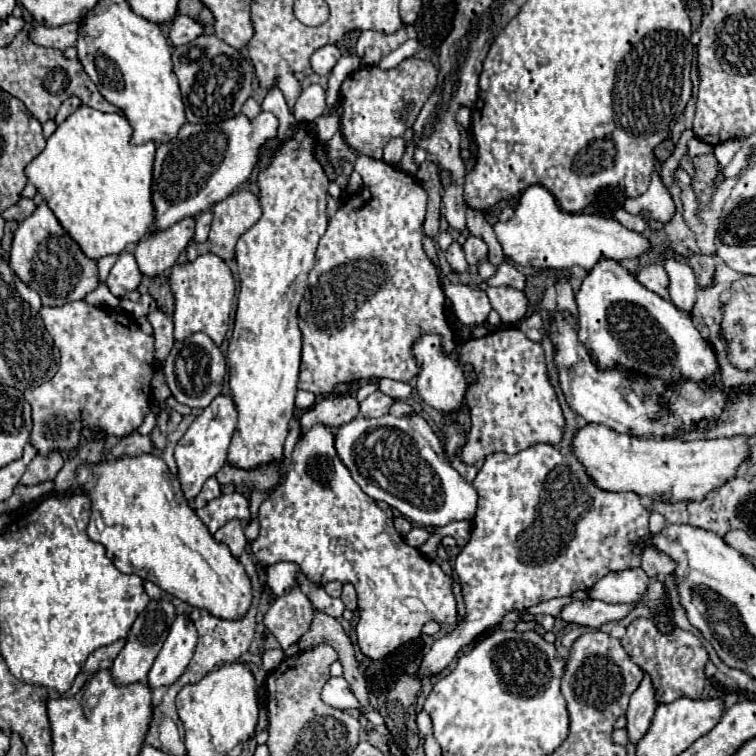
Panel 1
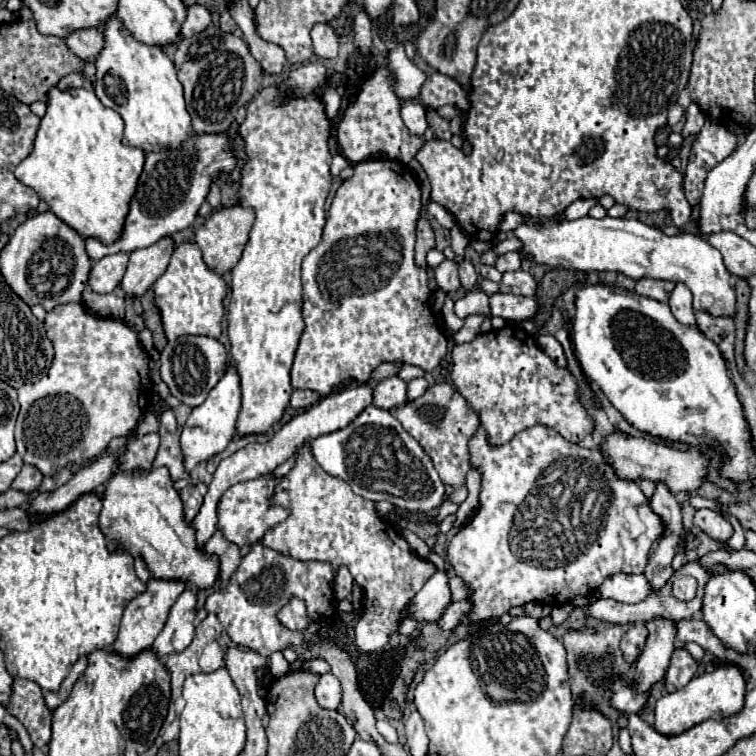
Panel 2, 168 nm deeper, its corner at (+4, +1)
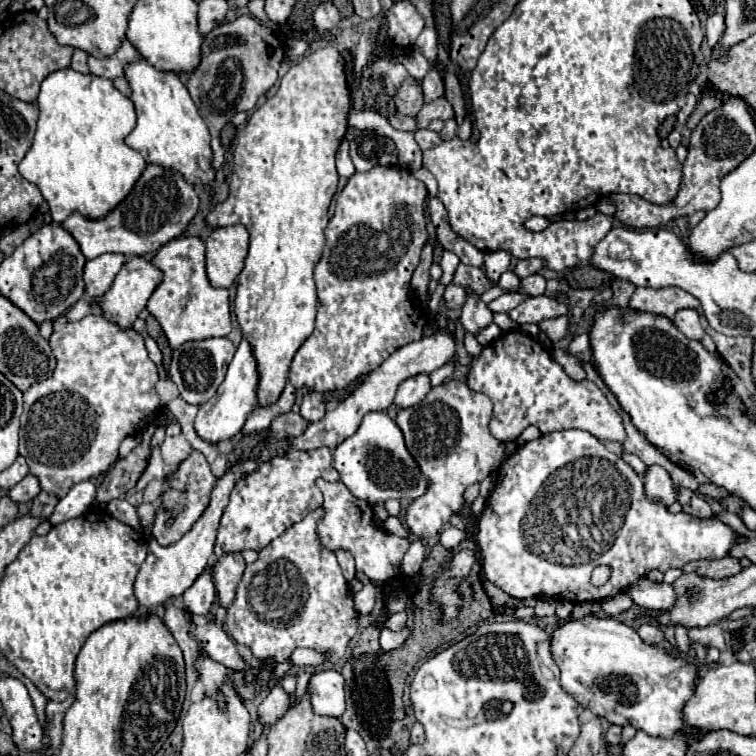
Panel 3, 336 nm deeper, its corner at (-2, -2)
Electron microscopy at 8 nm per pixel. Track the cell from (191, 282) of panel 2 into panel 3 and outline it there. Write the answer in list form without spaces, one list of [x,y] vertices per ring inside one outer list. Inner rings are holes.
[[[185,236],[167,242],[153,258],[153,264],[163,270],[163,282],[149,298],[147,310],[159,320],[173,350],[189,340],[227,336],[231,332],[229,292],[211,286],[205,272],[205,244],[199,238]]]

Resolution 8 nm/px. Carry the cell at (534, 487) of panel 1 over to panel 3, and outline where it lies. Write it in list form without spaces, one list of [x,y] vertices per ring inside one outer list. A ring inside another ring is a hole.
[[[561,430],[561,432],[551,432],[551,434],[543,434],[535,440],[529,440],[525,444],[521,444],[499,468],[497,472],[497,482],[495,488],[491,492],[491,496],[487,498],[485,510],[477,522],[477,534],[475,534],[475,542],[481,550],[481,572],[485,576],[485,580],[489,580],[491,584],[495,584],[497,588],[501,588],[505,594],[517,598],[517,600],[527,600],[527,598],[555,598],[555,600],[569,600],[573,604],[577,602],[587,602],[587,600],[595,600],[601,602],[607,596],[615,596],[619,592],[625,592],[635,580],[645,578],[651,570],[661,570],[667,572],[669,568],[683,568],[683,564],[691,562],[691,560],[701,560],[701,558],[723,558],[729,554],[731,546],[739,542],[739,538],[735,536],[735,532],[723,524],[717,518],[695,518],[695,516],[687,516],[685,512],[673,514],[667,510],[667,506],[647,500],[645,492],[643,492],[643,480],[635,474],[635,470],[623,462],[623,458],[619,454],[609,452],[603,442],[599,442],[593,434],[583,432],[583,430]],[[601,562],[609,562],[611,566],[611,578],[607,584],[603,586],[593,586],[591,584],[591,572],[593,568],[597,568]]]

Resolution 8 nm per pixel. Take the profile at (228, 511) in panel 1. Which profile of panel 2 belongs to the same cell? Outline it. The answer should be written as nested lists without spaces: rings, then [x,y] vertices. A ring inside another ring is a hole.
[[[267,473],[267,475],[261,475],[253,481],[237,483],[225,491],[225,495],[221,497],[221,503],[217,507],[217,513],[219,513],[217,529],[223,533],[223,537],[229,543],[235,543],[239,547],[253,545],[253,543],[257,543],[257,539],[261,541],[267,531],[271,531],[275,525],[279,525],[281,521],[287,519],[287,515],[291,511],[273,503],[275,487],[279,481],[281,481],[279,477],[273,477],[271,473]]]

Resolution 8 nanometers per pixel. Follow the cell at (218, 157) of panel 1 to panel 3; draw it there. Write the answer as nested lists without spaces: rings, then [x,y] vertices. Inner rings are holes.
[[[149,164],[131,194],[113,212],[109,212],[107,218],[87,220],[75,212],[63,222],[63,228],[73,234],[87,260],[93,260],[105,252],[145,256],[155,254],[163,244],[185,234],[197,210],[199,194],[195,192],[195,186],[191,182],[183,180],[181,172],[163,168],[159,164]]]

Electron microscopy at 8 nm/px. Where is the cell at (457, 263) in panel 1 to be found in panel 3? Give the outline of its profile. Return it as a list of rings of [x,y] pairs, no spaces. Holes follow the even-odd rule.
[[[447,284],[445,294],[443,294],[445,304],[447,304],[449,308],[461,308],[465,296],[467,296],[465,288],[463,288],[463,286],[457,286],[457,284]]]

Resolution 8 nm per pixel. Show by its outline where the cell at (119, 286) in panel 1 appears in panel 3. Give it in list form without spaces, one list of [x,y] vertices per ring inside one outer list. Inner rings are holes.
[[[103,254],[99,258],[87,260],[83,280],[85,290],[91,298],[101,298],[113,284],[119,268],[123,268],[125,256],[123,254]]]

